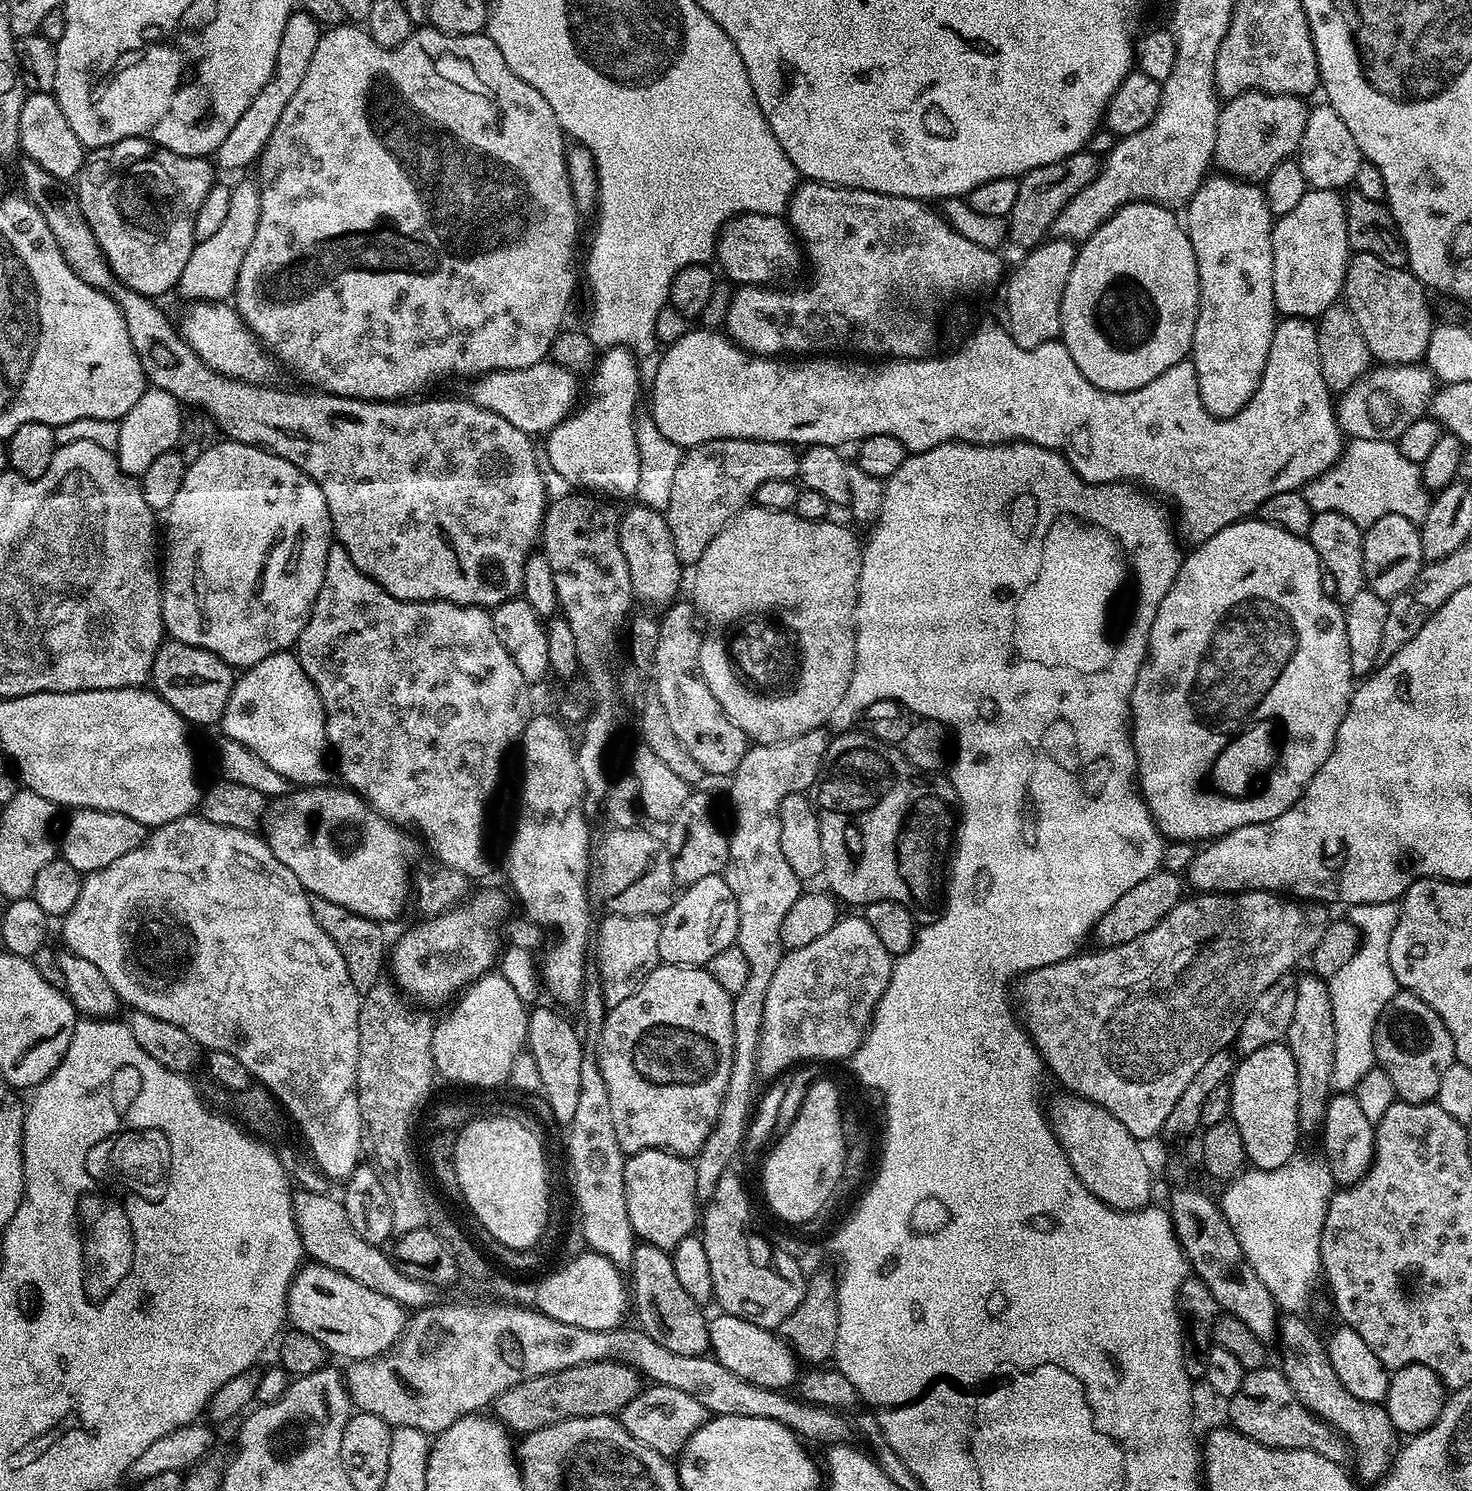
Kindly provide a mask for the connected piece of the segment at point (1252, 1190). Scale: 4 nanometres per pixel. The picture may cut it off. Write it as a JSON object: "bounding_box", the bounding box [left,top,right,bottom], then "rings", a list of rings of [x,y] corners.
{"bounding_box":[1218,1154,1334,1313],"rings":[[[1297,1154],[1269,1172],[1261,1168],[1245,1170],[1225,1188],[1228,1189],[1218,1203],[1254,1274],[1262,1278],[1262,1286],[1270,1290],[1281,1313],[1307,1313],[1316,1288],[1316,1276],[1318,1280],[1322,1272],[1322,1226],[1334,1191],[1327,1163],[1320,1158],[1315,1160],[1312,1156]]]}

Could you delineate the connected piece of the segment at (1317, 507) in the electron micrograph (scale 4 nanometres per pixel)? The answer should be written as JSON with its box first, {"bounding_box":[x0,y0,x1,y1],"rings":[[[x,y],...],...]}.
{"bounding_box":[1302,439,1430,529],"rings":[[[1349,439],[1336,465],[1304,485],[1302,491],[1313,513],[1346,514],[1362,529],[1386,514],[1402,514],[1402,518],[1410,518],[1418,526],[1426,518],[1430,503],[1429,489],[1421,483],[1421,465],[1405,458],[1390,440]]]}

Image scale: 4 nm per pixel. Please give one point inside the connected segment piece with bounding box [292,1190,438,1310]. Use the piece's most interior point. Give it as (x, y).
(328, 1239)

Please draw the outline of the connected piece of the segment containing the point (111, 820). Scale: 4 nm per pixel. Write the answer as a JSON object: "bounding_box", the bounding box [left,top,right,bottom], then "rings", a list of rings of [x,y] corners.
{"bounding_box":[58,808,146,874],"rings":[[[77,808],[71,813],[72,816],[64,824],[64,833],[58,836],[58,852],[74,870],[81,874],[97,872],[110,862],[118,862],[122,854],[130,854],[130,850],[137,848],[146,835],[143,824],[134,822],[134,818],[126,818],[121,812],[103,812],[93,808]]]}

